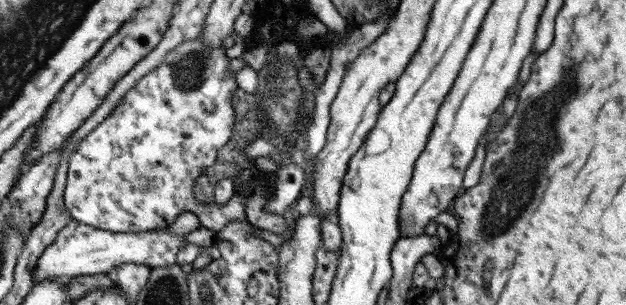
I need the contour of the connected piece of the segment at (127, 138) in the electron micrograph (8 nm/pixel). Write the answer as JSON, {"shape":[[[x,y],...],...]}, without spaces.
{"shape":[[[203,35],[183,42],[168,54],[161,67],[131,87],[112,115],[81,142],[79,150],[71,158],[64,193],[64,203],[73,219],[113,233],[161,230],[175,223],[183,211],[197,215],[201,225],[214,233],[225,229],[236,219],[248,219],[248,201],[239,194],[233,195],[225,208],[215,203],[204,203],[196,197],[198,177],[207,167],[215,165],[219,151],[234,134],[237,110],[231,99],[239,85],[235,81],[235,73],[229,72],[230,58],[225,55],[226,50],[227,47],[207,46]]]}

